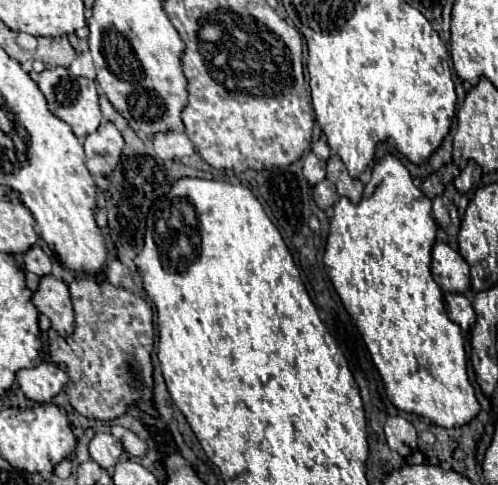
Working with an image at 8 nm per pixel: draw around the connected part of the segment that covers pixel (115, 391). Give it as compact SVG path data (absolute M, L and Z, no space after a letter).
M84 277L78 281L70 283L70 293L72 293L72 303L74 303L74 315L76 315L76 325L74 333L70 339L62 339L56 333L50 335L50 357L52 361L68 373L70 385L66 385L66 393L70 397L72 407L82 413L84 417L90 419L100 419L100 421L110 421L120 417L126 407L134 401L138 401L138 407L150 415L154 413L152 407L152 345L154 345L154 323L152 323L152 307L138 295L114 287L108 281L96 283L92 277Z

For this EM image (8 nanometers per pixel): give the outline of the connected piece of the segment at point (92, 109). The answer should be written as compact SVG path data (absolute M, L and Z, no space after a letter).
M50 67L40 73L38 87L46 97L50 111L58 119L66 121L72 127L72 131L76 133L76 137L86 137L86 135L94 133L100 127L100 123L104 121L102 111L100 111L100 101L98 101L98 87L94 81L90 81L86 77L70 75L68 69L64 69L64 67Z

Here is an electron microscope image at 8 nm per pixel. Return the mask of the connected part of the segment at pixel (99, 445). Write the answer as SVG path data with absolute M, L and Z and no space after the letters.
M96 433L94 439L90 441L90 455L104 469L114 467L120 461L122 453L124 453L122 441L116 439L112 433Z

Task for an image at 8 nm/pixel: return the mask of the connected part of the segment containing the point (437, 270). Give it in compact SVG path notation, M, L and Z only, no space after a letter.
M438 241L432 249L432 277L442 291L466 293L470 285L470 267L458 251Z

